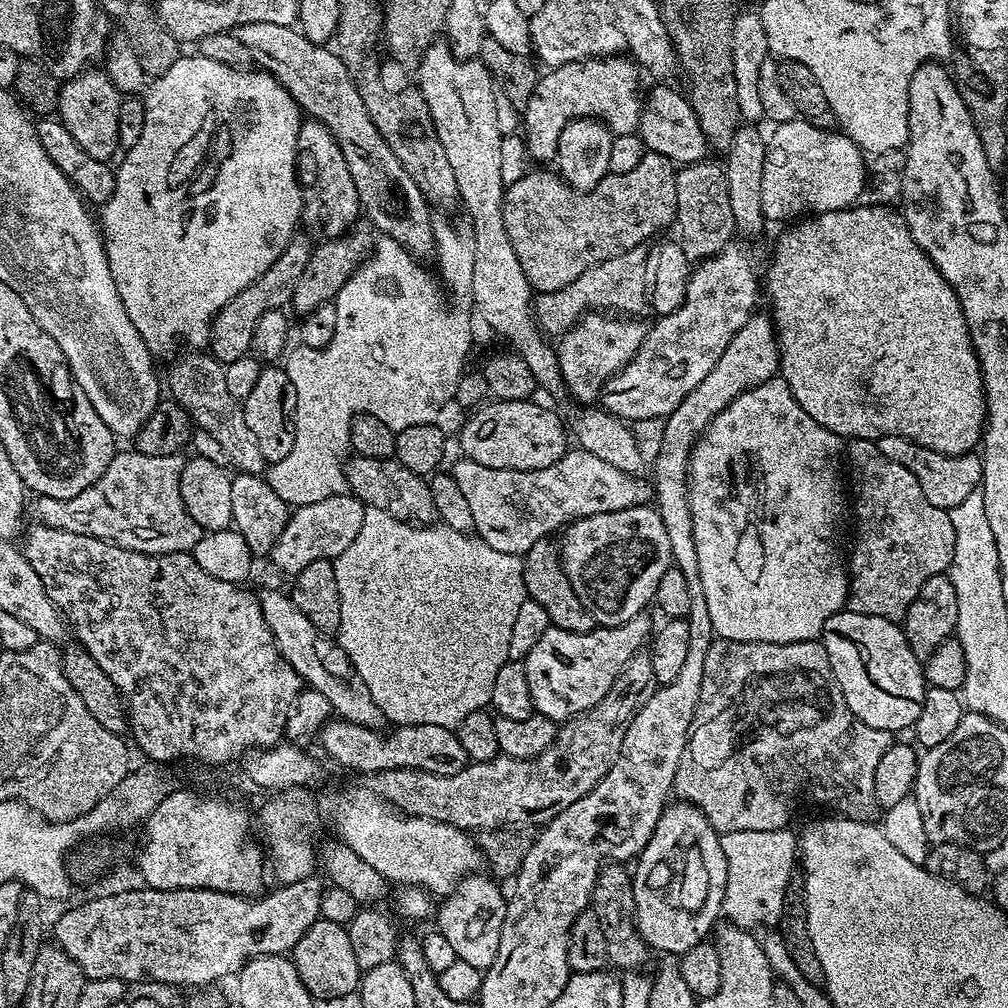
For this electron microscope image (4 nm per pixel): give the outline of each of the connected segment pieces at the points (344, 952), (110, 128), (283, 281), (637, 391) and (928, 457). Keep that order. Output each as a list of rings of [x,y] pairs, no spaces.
[[[323,918],[316,920],[292,948],[290,959],[306,990],[314,998],[348,996],[351,992],[353,995],[360,987],[362,970],[358,966],[358,958],[354,958],[354,945],[350,943],[350,934],[343,924]]]
[[[85,70],[60,84],[60,106],[58,120],[73,135],[78,146],[92,158],[105,162],[118,152],[118,110],[122,103],[122,93],[104,70]]]
[[[294,238],[289,242],[286,250],[282,250],[278,262],[274,262],[274,266],[270,266],[270,270],[266,270],[262,278],[258,278],[253,284],[246,286],[246,290],[230,298],[230,302],[226,302],[226,306],[222,306],[220,313],[213,318],[210,352],[221,364],[235,362],[238,358],[251,353],[254,328],[262,314],[291,305],[294,286],[302,275],[302,270],[306,270],[306,262],[312,256],[313,249],[311,243],[307,244],[306,241],[300,239]]]
[[[733,242],[709,260],[701,260],[691,269],[685,300],[673,313],[661,315],[648,329],[648,336],[621,372],[610,377],[600,393],[603,411],[625,422],[667,418],[684,398],[713,370],[730,340],[757,311],[756,299],[762,296],[762,276],[752,265],[752,256]]]
[[[882,436],[876,441],[878,450],[898,462],[898,466],[906,466],[914,478],[918,478],[918,486],[922,486],[922,494],[926,494],[929,502],[934,506],[951,510],[958,506],[958,502],[966,502],[970,494],[974,494],[984,479],[984,461],[979,455],[947,456],[938,454],[938,450],[930,450],[926,446],[918,446],[913,440],[907,440],[901,436]]]

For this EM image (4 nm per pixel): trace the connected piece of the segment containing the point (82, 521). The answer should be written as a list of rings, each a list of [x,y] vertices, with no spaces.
[[[120,450],[94,486],[65,500],[36,496],[33,504],[31,501],[30,512],[36,515],[39,523],[51,528],[93,536],[126,550],[151,556],[191,553],[200,540],[202,529],[194,518],[190,518],[182,502],[180,475],[183,469],[184,460],[176,454],[151,456],[135,450]]]

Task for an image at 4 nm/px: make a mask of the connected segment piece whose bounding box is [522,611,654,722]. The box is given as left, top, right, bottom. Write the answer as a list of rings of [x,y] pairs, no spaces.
[[[642,611],[616,628],[597,626],[591,632],[571,632],[549,626],[522,661],[526,682],[530,682],[533,709],[551,720],[567,722],[598,706],[610,686],[614,686],[618,674],[643,649],[640,647],[649,643],[654,623],[648,615]]]

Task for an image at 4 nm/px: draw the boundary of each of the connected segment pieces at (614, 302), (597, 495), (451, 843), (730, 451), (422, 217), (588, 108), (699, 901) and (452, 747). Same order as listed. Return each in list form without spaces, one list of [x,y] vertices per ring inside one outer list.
[[[647,247],[631,248],[629,252],[606,258],[590,270],[578,274],[570,286],[562,290],[542,292],[535,297],[534,315],[537,324],[545,333],[563,334],[574,327],[580,317],[589,310],[611,310],[616,314],[640,314],[650,292],[650,252]]]
[[[569,450],[564,456],[542,470],[494,470],[490,466],[482,466],[482,462],[474,462],[467,458],[459,458],[450,467],[454,482],[458,482],[458,490],[470,505],[470,514],[474,514],[474,532],[485,540],[494,550],[502,550],[502,554],[514,554],[523,557],[524,553],[534,546],[534,542],[551,537],[552,531],[563,529],[565,525],[582,516],[597,516],[607,512],[621,512],[627,508],[639,508],[653,499],[653,489],[649,481],[631,472],[623,472],[610,462],[602,462],[594,454],[583,450]]]
[[[328,788],[315,797],[314,803],[319,815],[332,823],[334,831],[340,832],[336,834],[342,843],[350,846],[362,862],[370,862],[393,885],[419,888],[433,897],[443,898],[455,892],[467,876],[481,871],[482,855],[477,841],[465,829],[455,828],[453,824],[405,816],[385,801],[359,796],[352,788],[345,792]]]
[[[778,374],[756,385],[732,402],[700,434],[692,446],[688,458],[688,500],[690,518],[693,520],[695,549],[698,552],[699,573],[702,576],[702,593],[706,596],[710,621],[715,635],[721,640],[750,642],[751,644],[789,644],[803,640],[815,640],[823,633],[826,618],[845,607],[848,599],[849,569],[846,560],[840,557],[840,519],[846,508],[846,480],[842,475],[842,438],[826,426],[818,426],[790,394],[790,386]]]
[[[246,22],[246,26],[238,26],[234,30],[238,42],[246,46],[252,55],[252,64],[257,69],[269,72],[275,77],[284,89],[293,96],[299,105],[301,113],[307,114],[311,119],[322,122],[334,134],[338,146],[342,150],[342,158],[346,158],[350,178],[354,178],[354,186],[360,195],[360,207],[367,223],[377,233],[394,238],[417,258],[431,257],[436,247],[434,220],[428,199],[418,190],[414,178],[406,174],[402,162],[390,150],[390,146],[378,134],[378,126],[370,118],[364,105],[362,94],[358,94],[356,83],[350,78],[348,68],[337,56],[331,47],[314,44],[306,39],[304,33],[296,26],[277,26],[274,22]]]
[[[627,55],[606,56],[591,60],[565,59],[565,64],[552,68],[541,75],[534,86],[534,94],[530,94],[530,102],[522,109],[522,143],[533,161],[555,161],[558,150],[558,138],[562,138],[562,130],[575,120],[599,120],[608,125],[613,136],[630,136],[639,129],[642,111],[642,88],[640,92],[641,69],[635,60]]]
[[[672,802],[665,807],[650,842],[640,851],[632,872],[636,932],[649,949],[682,954],[705,943],[717,927],[722,916],[727,878],[726,857],[722,852],[720,838],[721,833],[710,826],[710,822],[694,805]]]
[[[333,718],[324,725],[318,744],[324,747],[324,752],[330,759],[337,760],[342,767],[353,768],[356,772],[372,772],[371,774],[399,768],[413,768],[430,774],[458,774],[470,763],[466,750],[462,750],[462,742],[458,742],[455,731],[451,728],[406,724],[391,730],[393,732],[387,736],[387,731],[354,726],[354,722]]]

